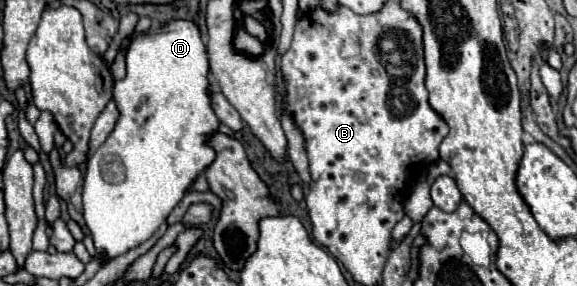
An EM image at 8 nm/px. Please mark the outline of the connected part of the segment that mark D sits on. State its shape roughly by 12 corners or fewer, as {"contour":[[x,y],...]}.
{"contour":[[194,22],[132,32],[84,222],[116,258],[214,162]]}

